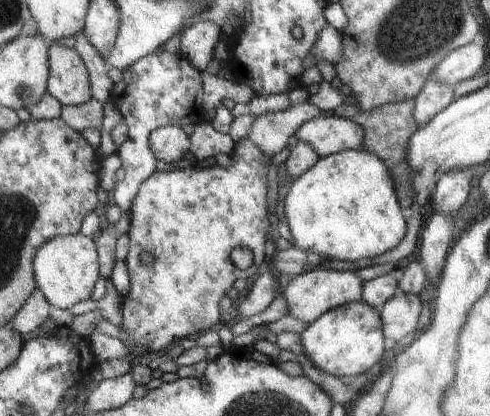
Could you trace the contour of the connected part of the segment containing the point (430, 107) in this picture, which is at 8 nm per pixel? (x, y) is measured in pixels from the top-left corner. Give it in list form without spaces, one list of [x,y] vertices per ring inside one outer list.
[[[425,80],[422,90],[414,98],[412,120],[426,124],[435,114],[444,110],[454,100],[452,87],[436,80]]]

